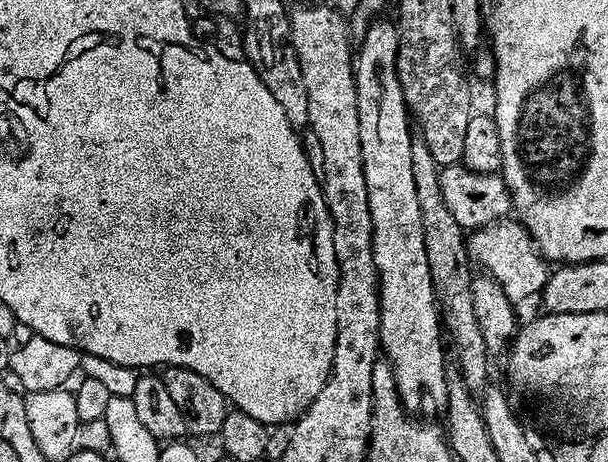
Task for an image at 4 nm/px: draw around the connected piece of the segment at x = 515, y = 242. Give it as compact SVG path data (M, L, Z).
M515 219L496 221L484 229L476 229L470 234L471 259L485 271L486 276L496 281L504 289L505 295L515 307L530 297L538 298L547 285L549 265L542 253L535 248L535 241L527 234L527 229Z

